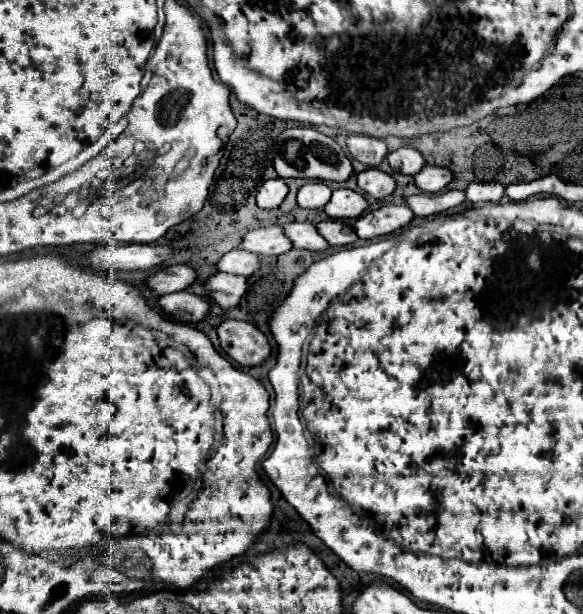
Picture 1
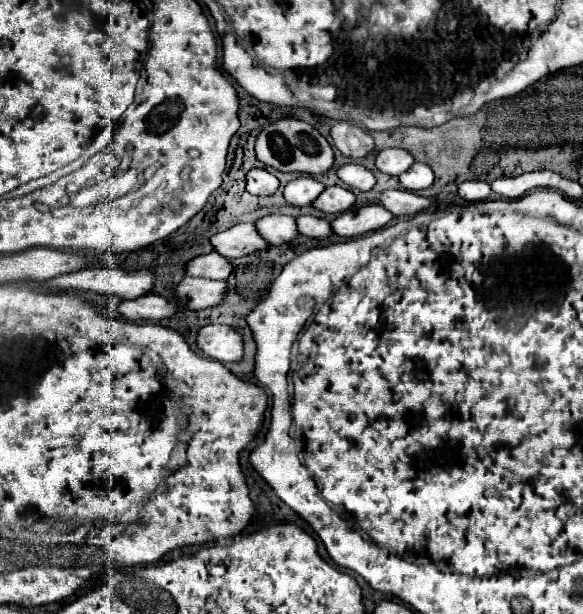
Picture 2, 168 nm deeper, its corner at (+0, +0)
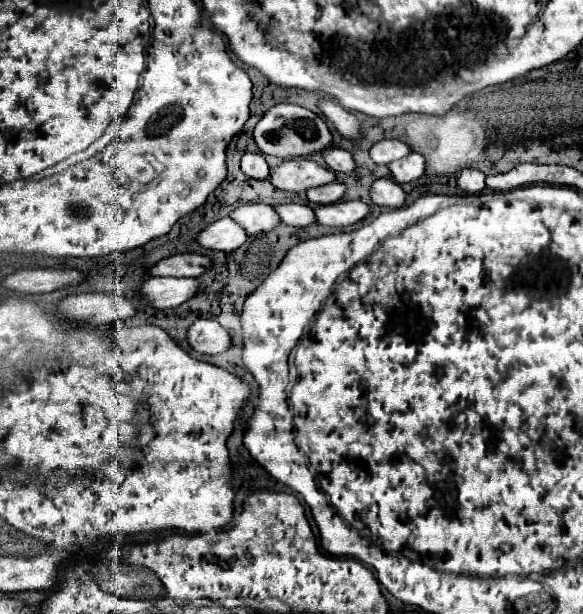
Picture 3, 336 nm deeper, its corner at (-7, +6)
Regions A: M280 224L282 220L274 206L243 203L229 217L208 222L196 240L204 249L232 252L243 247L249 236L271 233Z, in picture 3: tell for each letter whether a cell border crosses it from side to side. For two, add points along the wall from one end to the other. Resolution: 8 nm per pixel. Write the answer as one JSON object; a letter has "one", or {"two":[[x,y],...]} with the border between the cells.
{"A":{"two":[[229,217],[234,219],[248,236]]}}

